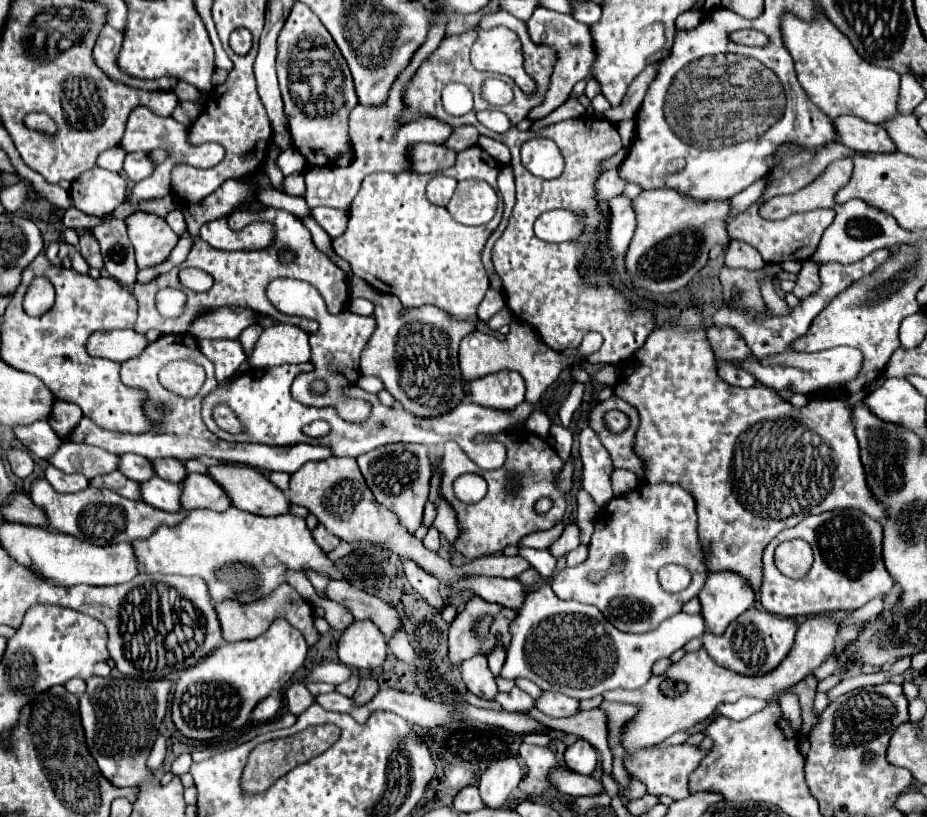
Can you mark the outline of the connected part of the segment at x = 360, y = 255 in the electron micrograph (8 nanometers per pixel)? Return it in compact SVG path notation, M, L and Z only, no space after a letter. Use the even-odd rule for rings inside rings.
M373 173L363 179L363 185L349 207L347 231L333 239L333 249L339 257L351 263L353 273L365 279L381 293L397 295L403 307L419 307L431 303L453 317L471 319L477 313L477 305L485 297L490 282L481 265L481 247L485 247L489 235L497 229L504 203L500 200L496 214L487 227L463 227L457 223L445 207L429 203L425 197L425 185L433 175L419 173Z

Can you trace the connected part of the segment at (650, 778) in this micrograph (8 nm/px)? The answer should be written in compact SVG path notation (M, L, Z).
M669 745L663 749L653 747L643 747L641 751L625 751L623 755L623 767L627 769L629 775L633 775L633 779L641 781L647 787L647 793L661 797L667 795L671 799L685 799L689 797L689 775L699 767L699 763L703 761L703 757L707 755L707 749L699 749L697 745Z

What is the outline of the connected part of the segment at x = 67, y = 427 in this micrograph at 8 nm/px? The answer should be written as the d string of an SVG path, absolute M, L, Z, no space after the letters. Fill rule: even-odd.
M55 401L53 409L51 409L49 425L61 439L67 439L71 435L73 427L77 427L77 423L81 421L81 417L83 417L83 411L77 405L65 403L65 401Z

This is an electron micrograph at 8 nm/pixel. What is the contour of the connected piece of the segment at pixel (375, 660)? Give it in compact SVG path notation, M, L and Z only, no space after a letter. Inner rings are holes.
M355 621L343 631L337 653L347 667L375 669L381 667L387 657L387 643L375 623Z

